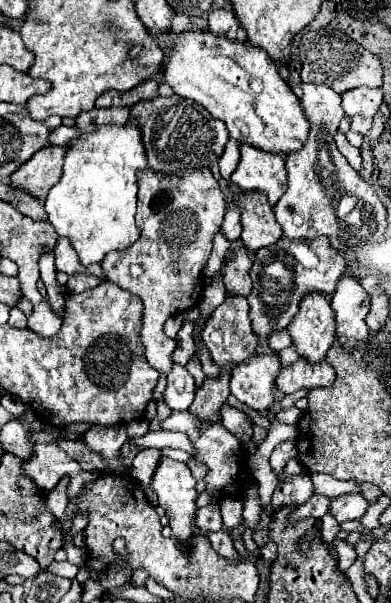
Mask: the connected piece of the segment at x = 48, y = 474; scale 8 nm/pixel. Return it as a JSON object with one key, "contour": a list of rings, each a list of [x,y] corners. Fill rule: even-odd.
{"contour":[[[33,444],[31,456],[21,460],[21,470],[43,492],[49,492],[65,474],[71,476],[75,494],[81,490],[85,482],[97,480],[97,474],[83,472],[79,464],[73,458],[69,458],[57,444]]]}

